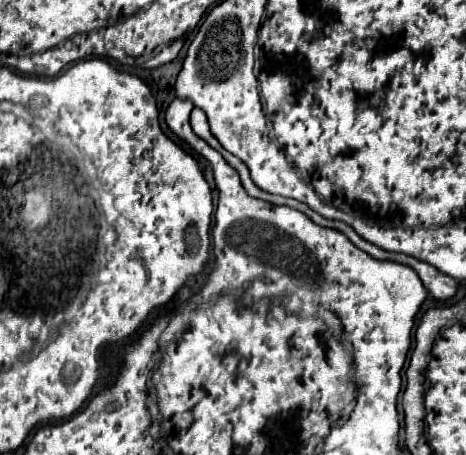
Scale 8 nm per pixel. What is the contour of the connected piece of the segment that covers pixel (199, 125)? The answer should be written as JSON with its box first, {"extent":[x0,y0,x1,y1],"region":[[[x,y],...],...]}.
{"extent":[190,109,210,139],"region":[[[194,109],[194,111],[192,111],[192,117],[190,117],[190,123],[192,123],[192,129],[194,129],[202,139],[206,139],[206,137],[210,135],[210,129],[208,129],[208,123],[206,123],[206,115],[204,115],[204,111]]]}

